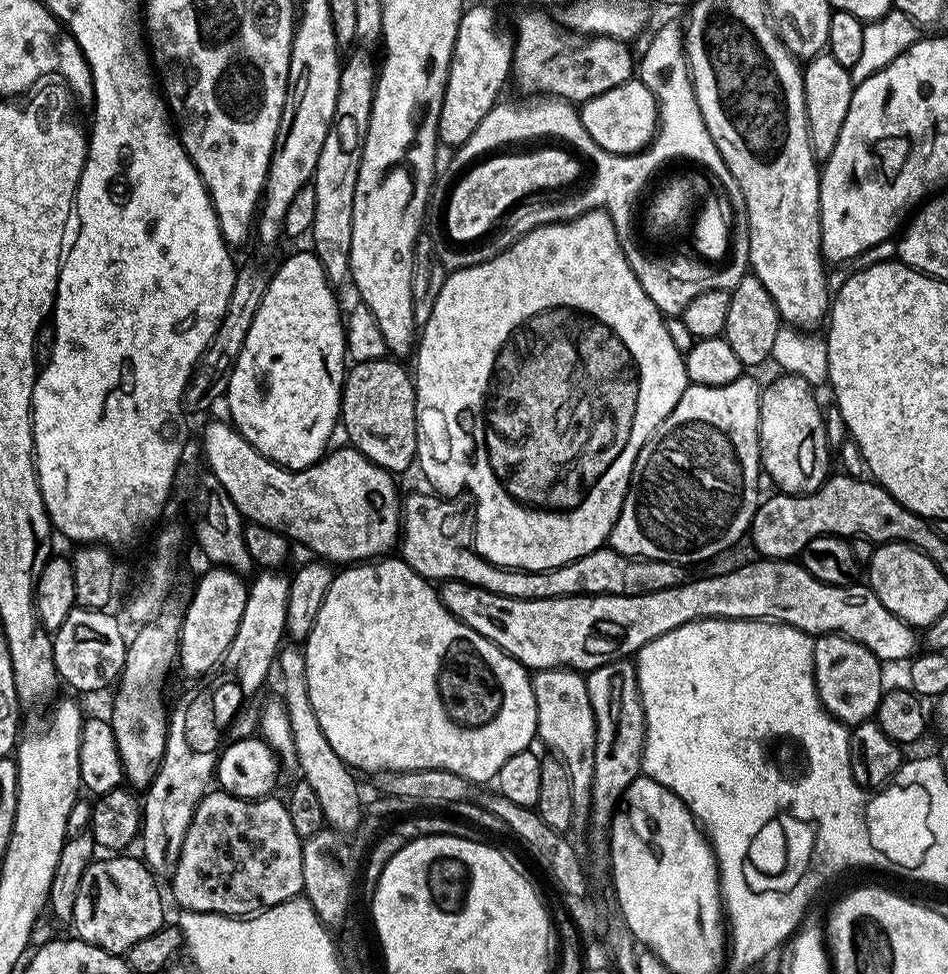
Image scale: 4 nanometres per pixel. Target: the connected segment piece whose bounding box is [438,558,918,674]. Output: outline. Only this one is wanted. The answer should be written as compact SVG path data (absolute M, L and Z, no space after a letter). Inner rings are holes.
M755 559L756 560L750 561L749 564L742 565L741 568L732 568L729 572L722 573L721 576L704 576L701 580L692 580L692 578L688 578L685 579L683 584L674 586L670 590L658 590L654 594L638 594L637 596L563 596L562 598L523 600L522 598L506 598L505 596L499 596L490 590L482 590L478 586L470 586L466 582L458 582L457 580L443 581L443 583L439 585L438 591L440 594L440 601L446 606L446 610L450 610L450 614L454 614L466 626L470 626L470 630L478 630L478 634L482 634L482 638L494 642L503 652L510 654L516 661L518 661L518 663L524 665L524 667L529 670L539 670L542 668L574 668L581 673L587 674L593 672L598 666L606 666L606 662L614 662L615 660L635 657L640 648L646 646L650 642L654 642L654 638L658 638L662 634L666 634L678 626L689 624L695 620L771 620L773 622L789 624L792 628L802 630L813 638L825 636L827 632L837 632L846 638L850 638L854 642L858 642L862 646L866 646L866 650L873 652L881 662L904 659L904 661L907 661L909 658L917 655L917 629L913 628L912 625L907 624L902 618L890 614L890 610L886 610L886 606L882 606L882 602L878 602L878 594L874 594L874 590L868 587L867 583L857 582L855 584L847 584L846 586L834 586L833 584L827 584L818 578L814 578L814 574L807 572L807 570L805 570L805 568L795 559Z

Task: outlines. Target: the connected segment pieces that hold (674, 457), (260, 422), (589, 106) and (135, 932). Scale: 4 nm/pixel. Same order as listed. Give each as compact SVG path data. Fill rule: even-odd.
M742 374L734 382L724 386L702 386L689 383L688 389L682 394L682 398L674 406L674 410L668 417L656 427L647 442L642 446L638 454L636 464L632 468L632 481L628 483L628 492L624 495L624 504L620 507L620 513L612 533L608 535L607 543L618 554L634 556L642 560L675 560L685 566L696 564L699 560L708 560L719 552L727 550L731 544L736 544L740 539L749 535L752 527L752 519L758 505L761 503L760 476L762 480L762 465L760 463L760 394L761 381L756 381L752 374Z
M305 250L296 252L293 256L288 256L280 264L280 269L276 273L271 273L267 288L264 289L264 297L254 314L254 320L250 322L250 328L246 330L246 338L242 342L242 350L238 354L232 370L228 374L226 381L226 396L228 392L228 412L231 423L235 425L241 433L247 434L254 447L262 453L268 460L273 460L281 468L302 469L310 467L320 460L329 451L328 439L332 436L332 431L337 431L340 420L340 395L344 389L344 374L346 371L346 353L344 350L344 321L342 319L342 308L336 305L336 296L333 285L329 284L326 274L322 270L322 264L318 262L315 252Z
M639 78L622 82L622 86L614 86L614 90L598 94L598 98L590 98L579 105L578 111L581 124L590 138L602 150L614 155L630 156L648 148L657 130L656 97Z
M112 854L109 860L93 859L82 874L78 894L74 898L71 927L76 927L75 935L107 952L127 954L134 942L150 938L160 928L165 927L164 900L160 897L157 877L143 859L128 854Z

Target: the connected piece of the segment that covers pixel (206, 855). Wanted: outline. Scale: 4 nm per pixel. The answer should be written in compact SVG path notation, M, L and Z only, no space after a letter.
M209 790L205 792L194 810L192 821L186 830L186 838L182 842L180 857L170 877L172 896L181 904L179 906L181 909L189 912L225 912L229 916L247 917L249 914L262 912L265 908L269 908L270 906L278 906L282 902L293 900L295 896L303 893L302 850L304 849L304 841L300 839L299 834L294 831L294 825L290 823L287 803L285 803L283 799L276 799L277 797L275 795L270 795L259 800L243 800L237 796L231 796L229 792L223 790Z

